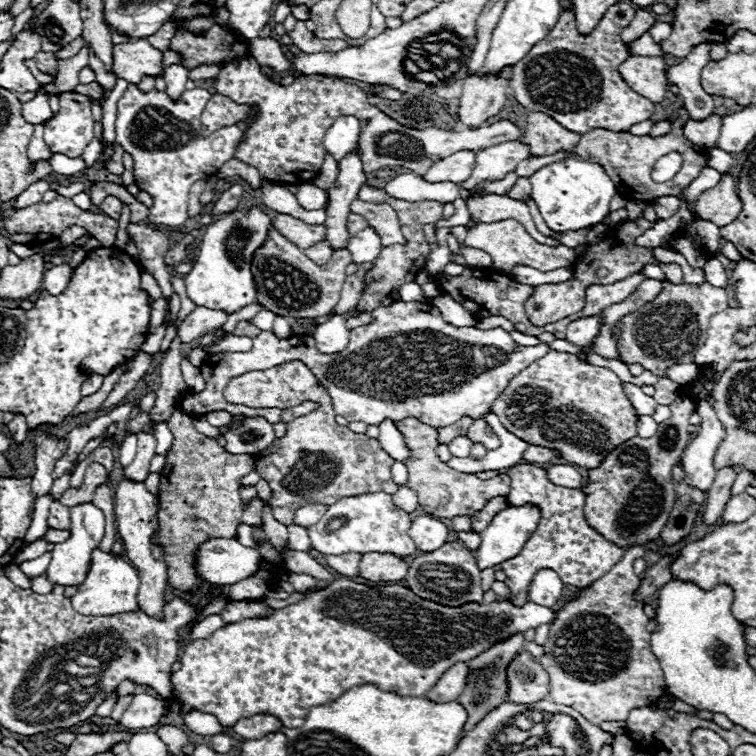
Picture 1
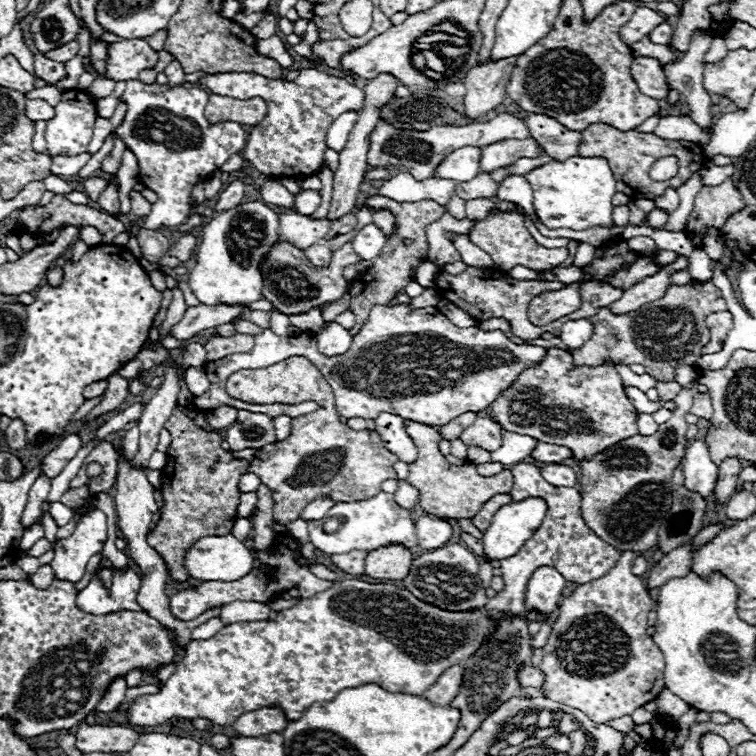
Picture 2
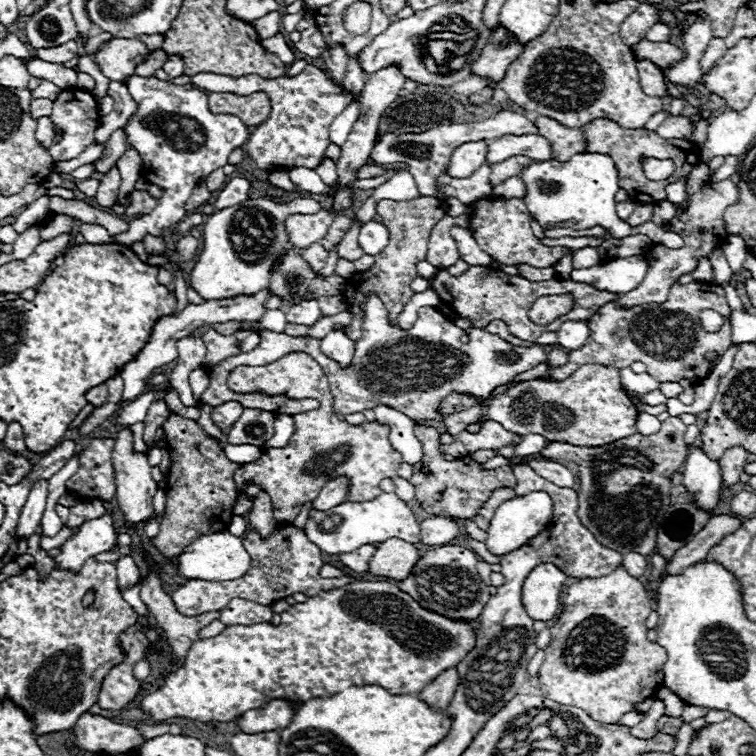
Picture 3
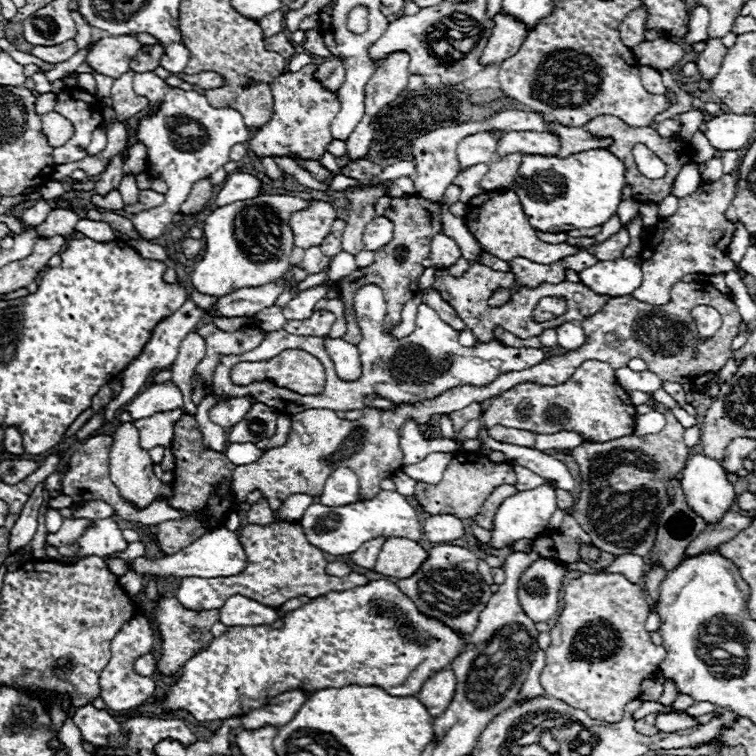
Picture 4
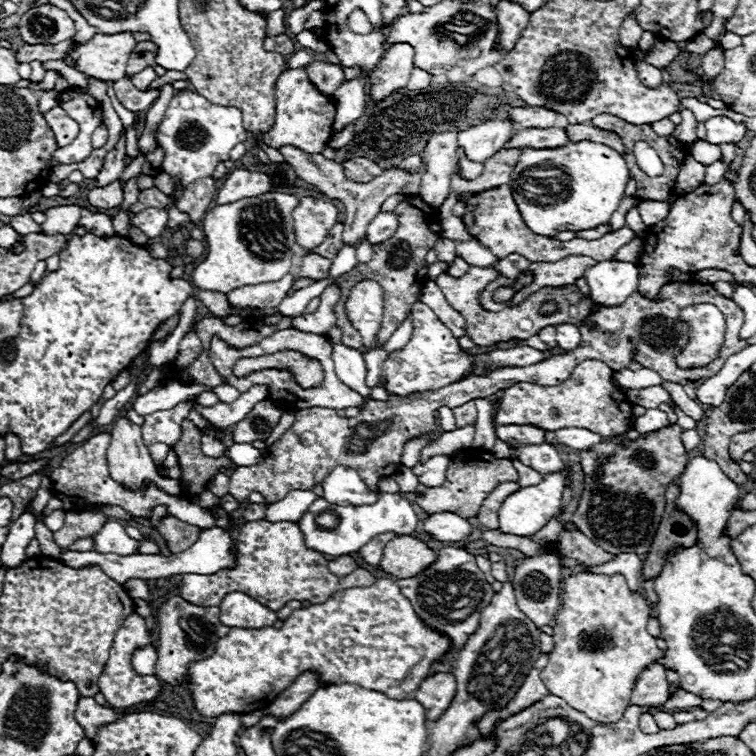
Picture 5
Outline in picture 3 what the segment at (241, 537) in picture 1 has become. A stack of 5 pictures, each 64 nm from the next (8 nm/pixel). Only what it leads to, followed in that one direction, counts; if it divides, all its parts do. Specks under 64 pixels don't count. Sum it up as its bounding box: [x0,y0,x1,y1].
[228,515,248,537]

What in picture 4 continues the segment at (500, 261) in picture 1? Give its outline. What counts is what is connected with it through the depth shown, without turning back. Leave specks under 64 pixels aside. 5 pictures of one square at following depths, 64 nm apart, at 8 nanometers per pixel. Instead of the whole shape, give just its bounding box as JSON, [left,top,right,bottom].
[464,190,578,264]

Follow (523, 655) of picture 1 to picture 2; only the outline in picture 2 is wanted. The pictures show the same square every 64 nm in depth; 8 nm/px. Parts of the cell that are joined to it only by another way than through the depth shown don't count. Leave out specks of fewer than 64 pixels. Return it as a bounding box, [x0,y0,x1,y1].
[518,664,544,688]

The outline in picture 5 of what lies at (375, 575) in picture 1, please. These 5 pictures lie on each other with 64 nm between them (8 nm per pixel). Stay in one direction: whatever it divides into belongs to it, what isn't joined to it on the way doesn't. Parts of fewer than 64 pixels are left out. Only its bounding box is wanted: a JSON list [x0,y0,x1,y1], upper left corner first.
[378,536,436,578]

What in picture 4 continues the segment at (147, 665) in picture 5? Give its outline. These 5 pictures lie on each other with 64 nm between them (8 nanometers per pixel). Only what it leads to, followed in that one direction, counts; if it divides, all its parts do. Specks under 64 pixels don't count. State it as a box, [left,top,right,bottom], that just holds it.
[134,654,156,676]

